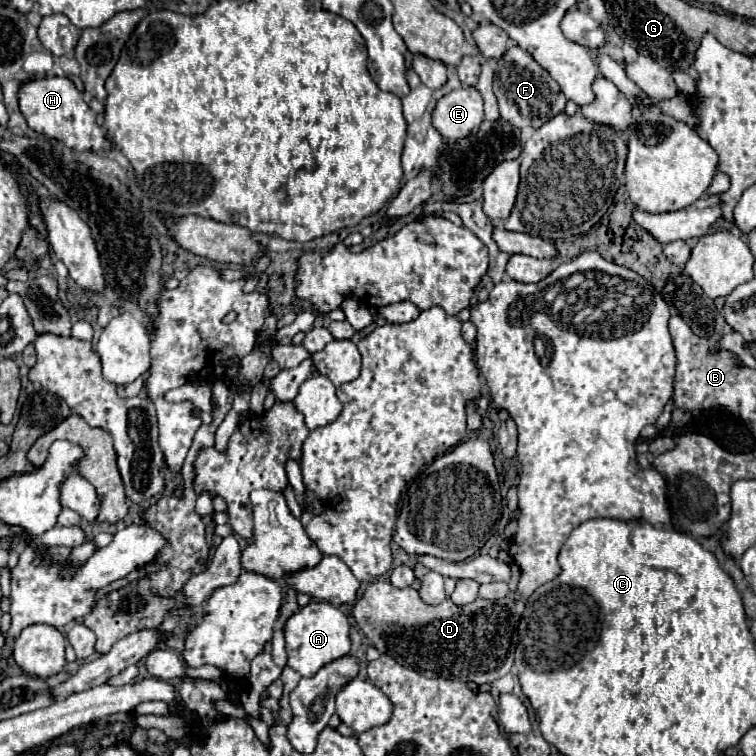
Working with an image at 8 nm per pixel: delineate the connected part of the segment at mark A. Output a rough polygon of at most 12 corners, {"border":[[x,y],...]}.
{"border":[[311,602],[285,622],[289,668],[313,676],[351,650],[349,620]]}

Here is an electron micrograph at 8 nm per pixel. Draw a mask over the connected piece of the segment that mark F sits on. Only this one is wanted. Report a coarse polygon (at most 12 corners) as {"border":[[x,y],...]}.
{"border":[[509,46],[495,64],[501,118],[539,128],[565,110],[559,84]]}

